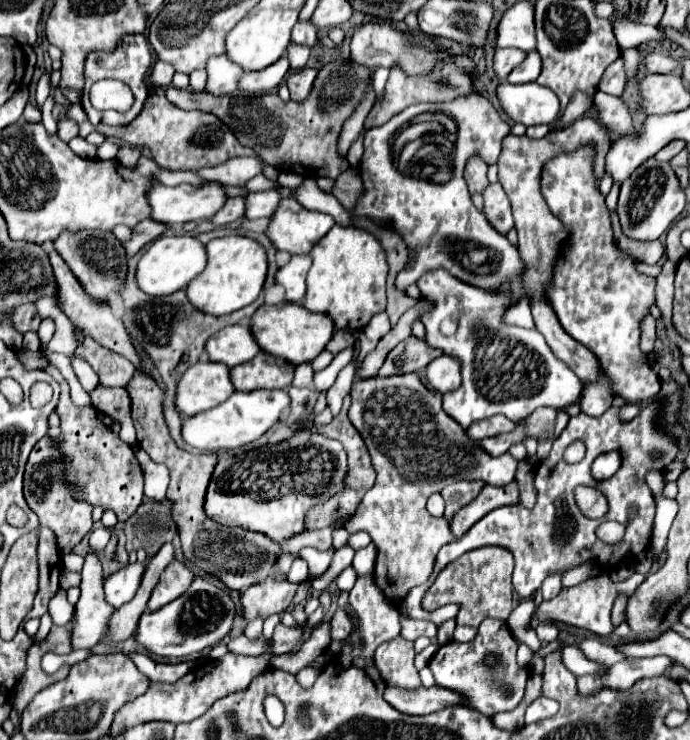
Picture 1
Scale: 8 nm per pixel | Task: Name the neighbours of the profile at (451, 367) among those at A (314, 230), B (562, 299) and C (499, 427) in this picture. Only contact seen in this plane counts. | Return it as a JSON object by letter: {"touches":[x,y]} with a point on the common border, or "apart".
{"A":"apart","B":"apart","C":"apart"}

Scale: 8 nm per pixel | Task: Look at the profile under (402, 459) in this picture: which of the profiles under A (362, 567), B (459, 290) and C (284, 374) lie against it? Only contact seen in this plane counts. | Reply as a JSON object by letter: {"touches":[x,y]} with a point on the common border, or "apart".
{"A":{"touches":[376,556]},"B":{"touches":[451,416]},"C":"apart"}

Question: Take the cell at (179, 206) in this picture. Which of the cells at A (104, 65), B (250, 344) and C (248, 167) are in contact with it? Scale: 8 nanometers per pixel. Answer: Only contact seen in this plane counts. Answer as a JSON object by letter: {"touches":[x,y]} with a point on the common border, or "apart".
{"A":"apart","B":"apart","C":{"touches":[216,180]}}

